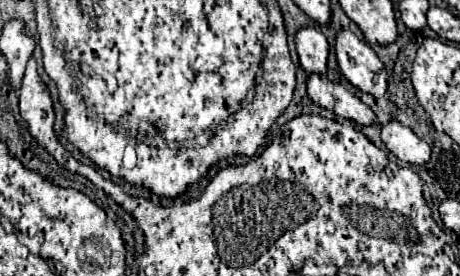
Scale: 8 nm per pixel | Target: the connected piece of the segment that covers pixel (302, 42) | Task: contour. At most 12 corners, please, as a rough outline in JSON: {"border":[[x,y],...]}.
{"border":[[315,27],[295,33],[301,67],[325,75],[329,43]]}

